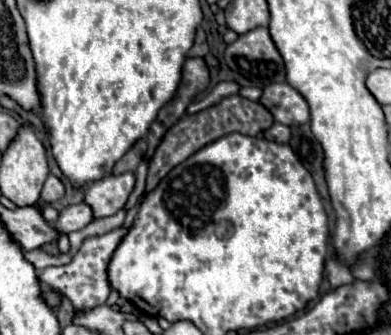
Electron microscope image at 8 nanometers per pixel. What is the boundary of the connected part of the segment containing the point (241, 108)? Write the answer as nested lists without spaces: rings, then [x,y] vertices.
[[[229,95],[225,99],[221,99],[217,105],[199,111],[195,115],[183,115],[163,137],[161,145],[157,147],[155,155],[149,161],[149,175],[147,175],[147,187],[145,193],[151,193],[159,181],[179,163],[183,163],[189,155],[193,155],[195,151],[199,151],[201,147],[205,147],[207,143],[213,143],[215,139],[229,135],[229,133],[243,133],[243,135],[259,135],[263,131],[267,131],[273,125],[273,117],[271,113],[255,101],[249,101],[241,95]]]

